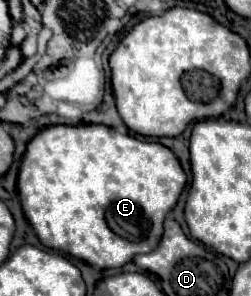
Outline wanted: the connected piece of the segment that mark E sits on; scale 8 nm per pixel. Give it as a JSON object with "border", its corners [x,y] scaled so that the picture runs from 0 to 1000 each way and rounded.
{"border":[[[410,419],[195,426],[116,486],[84,541],[68,649],[92,716],[171,831],[243,845],[378,905],[482,905],[530,865],[625,838],[649,791],[649,743],[689,709],[745,595],[697,520],[625,486],[522,453],[474,453]]]}

